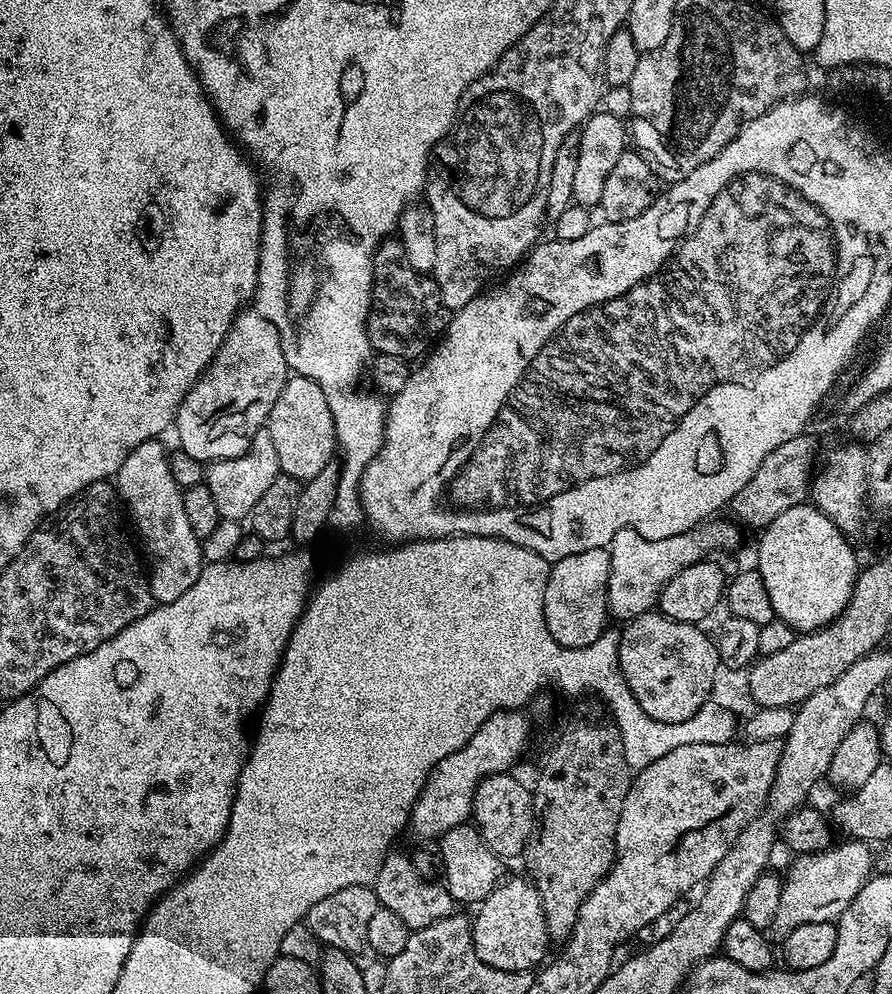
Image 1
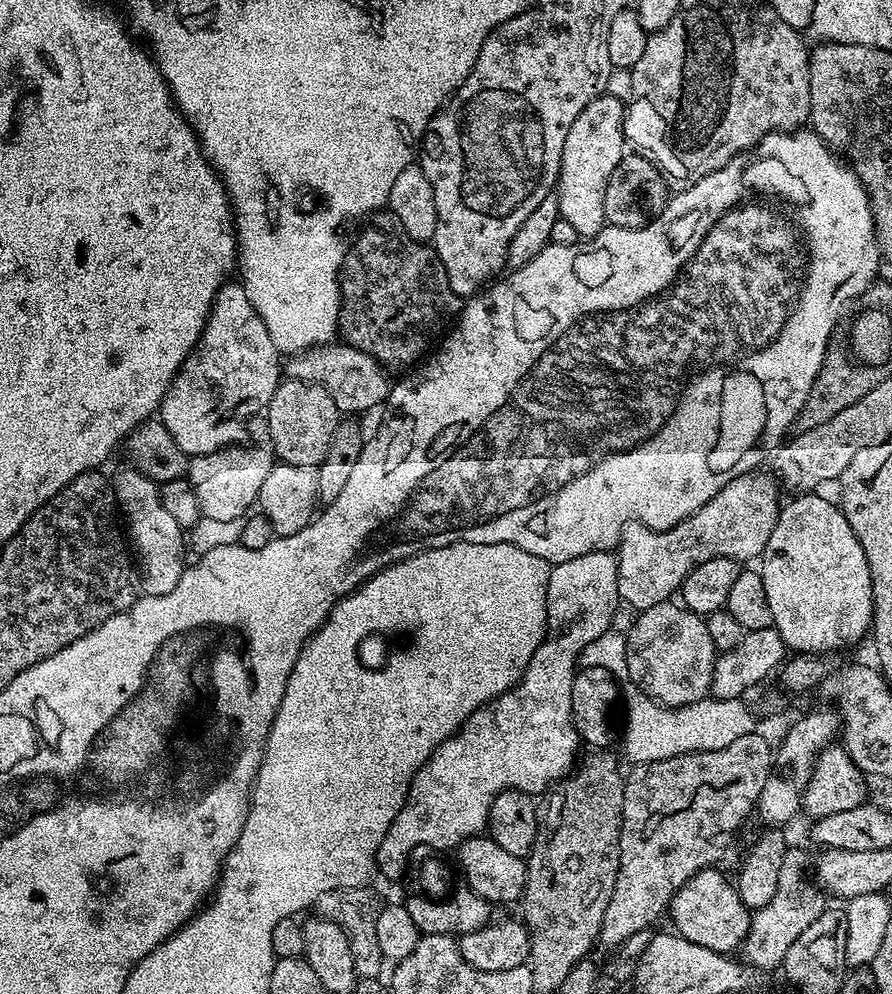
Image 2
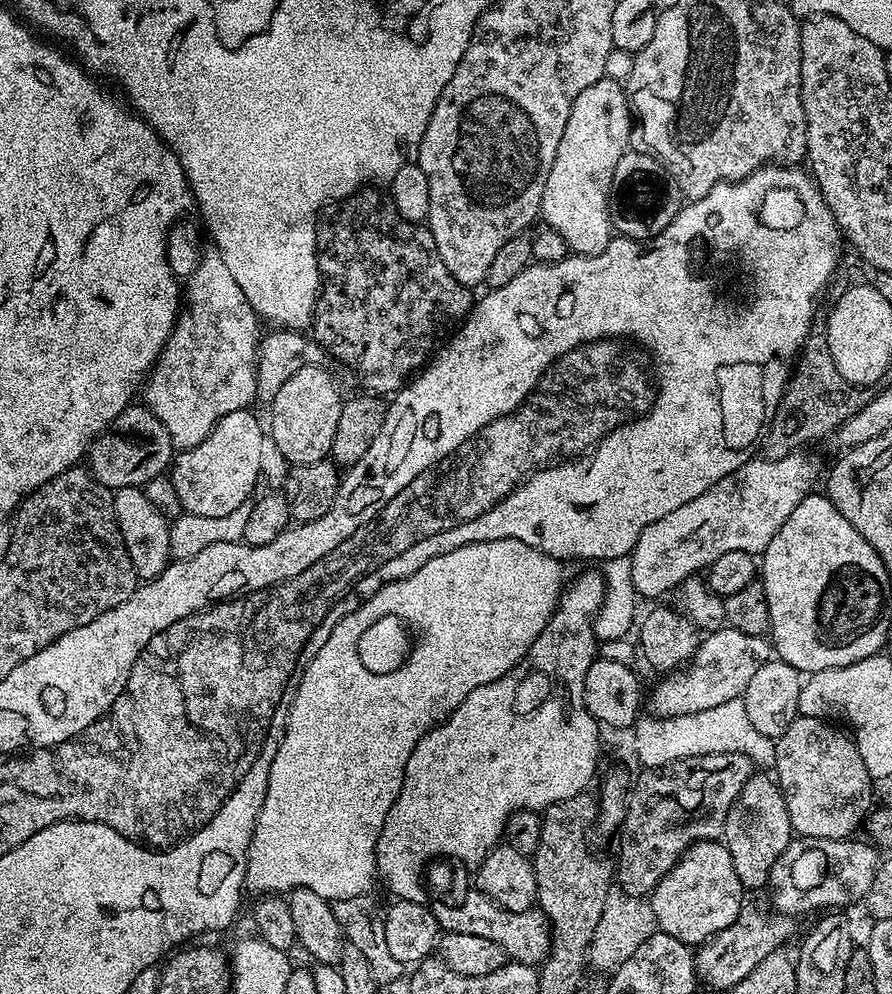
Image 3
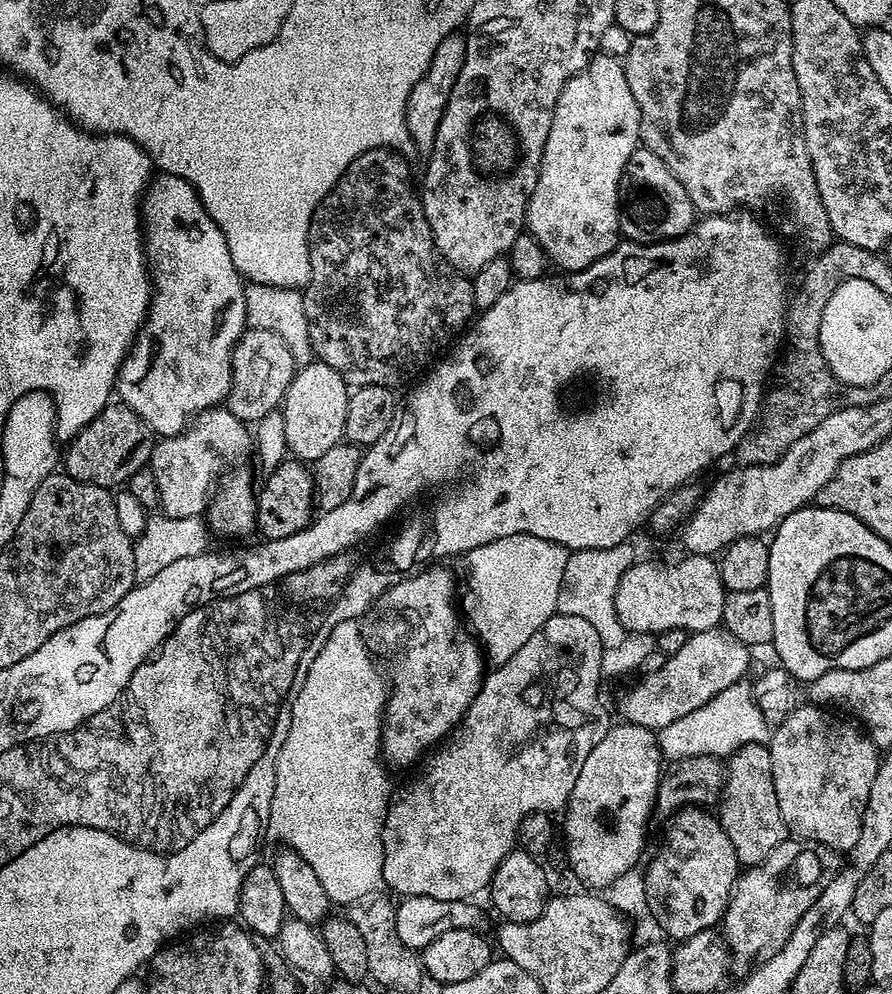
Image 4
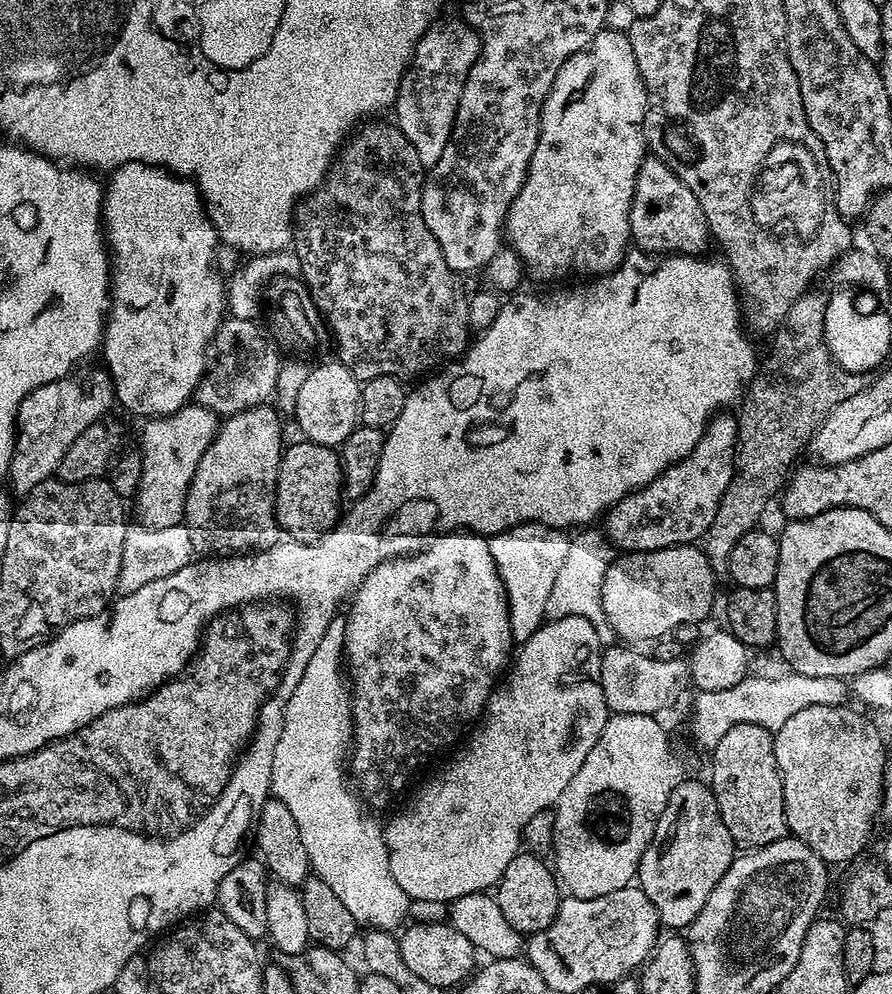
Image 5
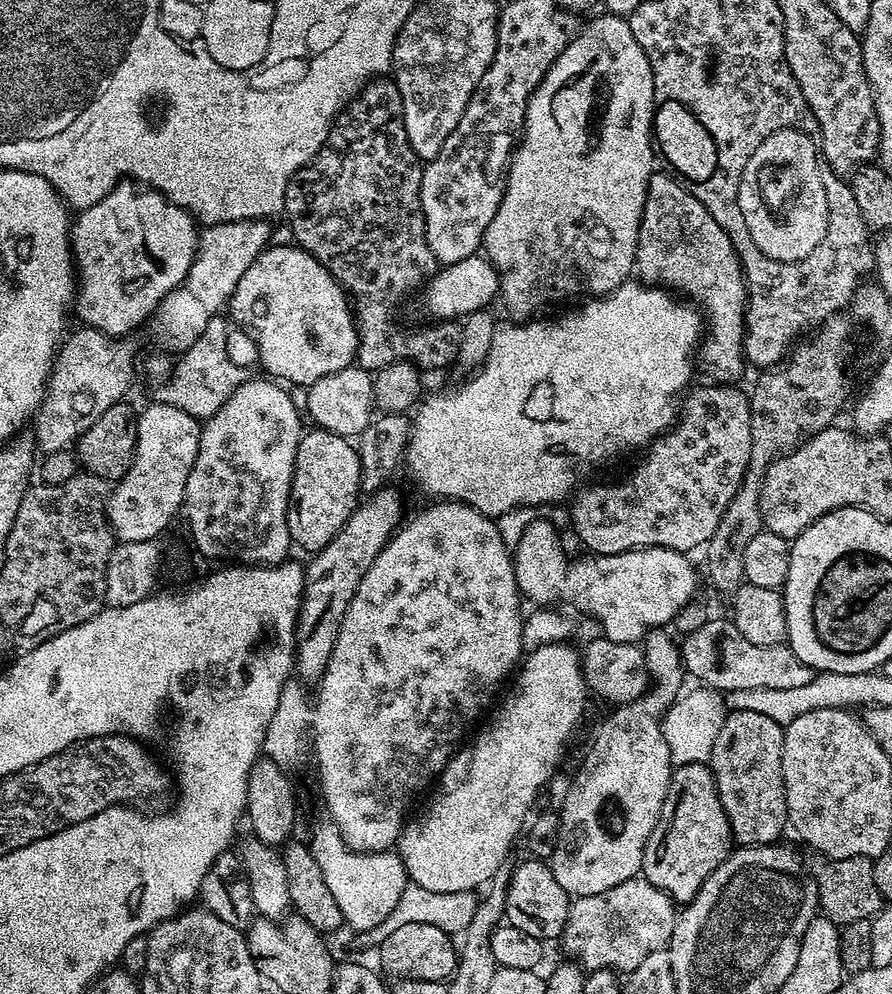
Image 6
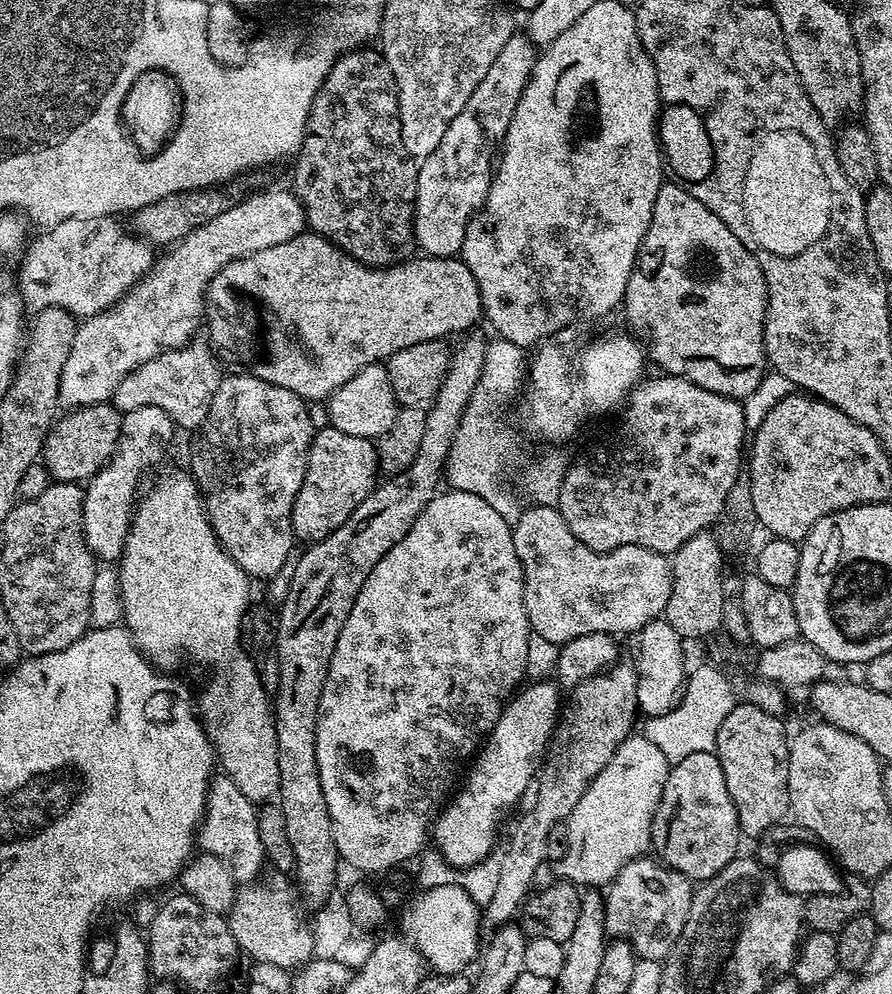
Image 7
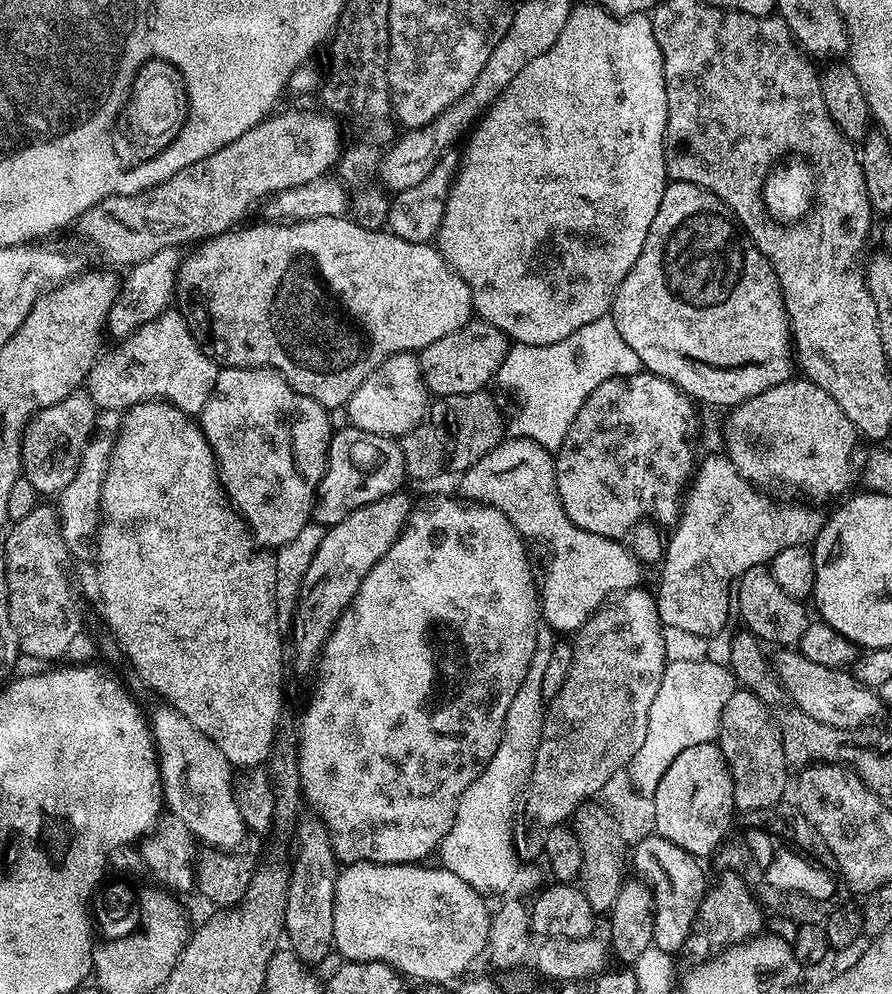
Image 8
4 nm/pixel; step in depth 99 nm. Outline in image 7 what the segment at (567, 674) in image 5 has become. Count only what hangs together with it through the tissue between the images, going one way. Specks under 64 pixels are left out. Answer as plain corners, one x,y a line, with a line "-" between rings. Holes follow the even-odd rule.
540,678
529,688
521,687
504,705
498,722
467,769
468,781
464,789
461,792
459,789
436,817
434,844
449,865
462,870
479,864
489,855
500,815
519,801
552,739
562,711
562,692
560,696
559,691
561,689
551,679

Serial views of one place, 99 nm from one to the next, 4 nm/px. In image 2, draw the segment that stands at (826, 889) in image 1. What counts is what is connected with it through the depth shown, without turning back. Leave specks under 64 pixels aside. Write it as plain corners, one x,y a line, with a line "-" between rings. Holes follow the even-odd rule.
789,847
782,858
782,874
778,878
778,890
774,898
765,908
757,908
752,912
752,929
746,934
742,945
743,963
753,969
776,968
783,965
786,950
798,942
798,934
814,922
826,910
826,896
823,891
810,879
804,871
810,868
810,856
800,848

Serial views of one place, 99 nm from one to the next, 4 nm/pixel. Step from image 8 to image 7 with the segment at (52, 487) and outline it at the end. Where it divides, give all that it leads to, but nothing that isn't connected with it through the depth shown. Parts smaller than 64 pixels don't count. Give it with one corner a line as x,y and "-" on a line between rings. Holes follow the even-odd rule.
111,402
87,404
85,408
65,411
49,428
48,437
44,439
42,463
48,468
49,477
66,484
91,480
112,461
112,455
120,444
123,421
120,409

